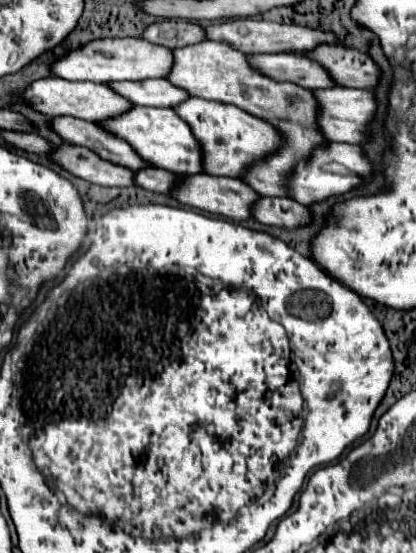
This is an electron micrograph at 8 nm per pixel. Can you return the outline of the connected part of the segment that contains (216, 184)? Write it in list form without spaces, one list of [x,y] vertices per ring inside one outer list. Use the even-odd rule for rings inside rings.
[[[199,173],[199,175],[187,175],[181,185],[177,185],[177,189],[171,191],[171,195],[191,207],[197,207],[201,211],[213,213],[213,215],[221,215],[233,221],[245,221],[251,217],[251,207],[261,199],[261,195],[257,195],[257,191],[253,191],[245,181],[241,179],[231,179],[231,177],[215,177],[215,175],[207,175],[207,173]]]

